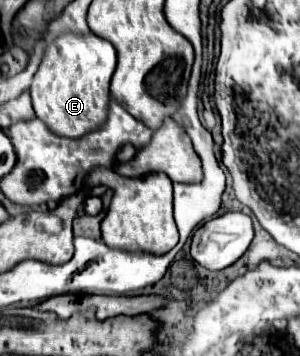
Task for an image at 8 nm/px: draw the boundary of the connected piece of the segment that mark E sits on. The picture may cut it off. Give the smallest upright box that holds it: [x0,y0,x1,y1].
[31,32,117,138]

